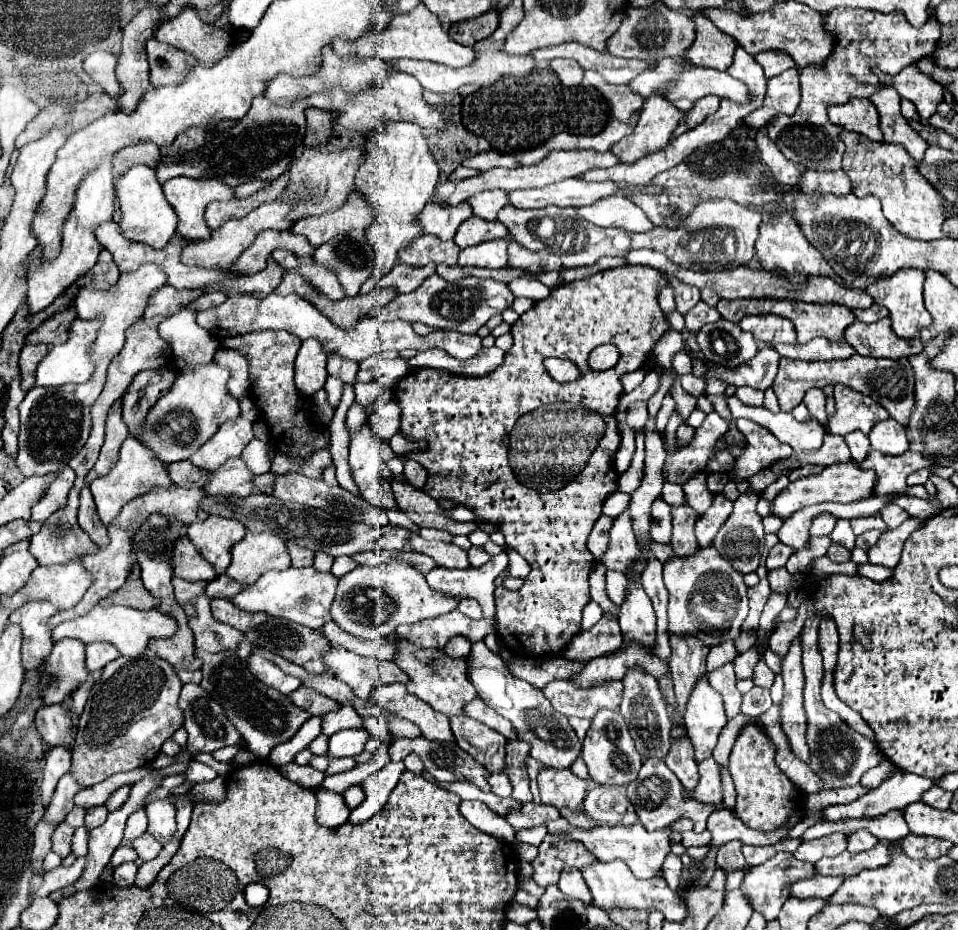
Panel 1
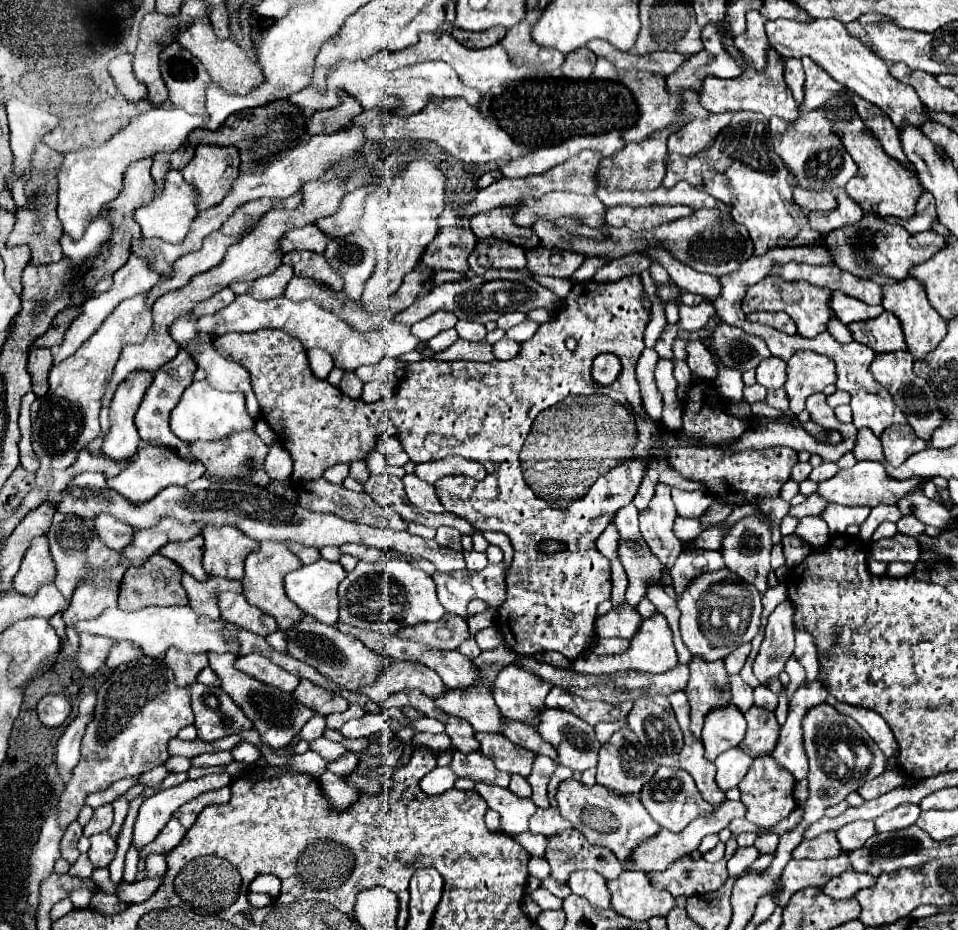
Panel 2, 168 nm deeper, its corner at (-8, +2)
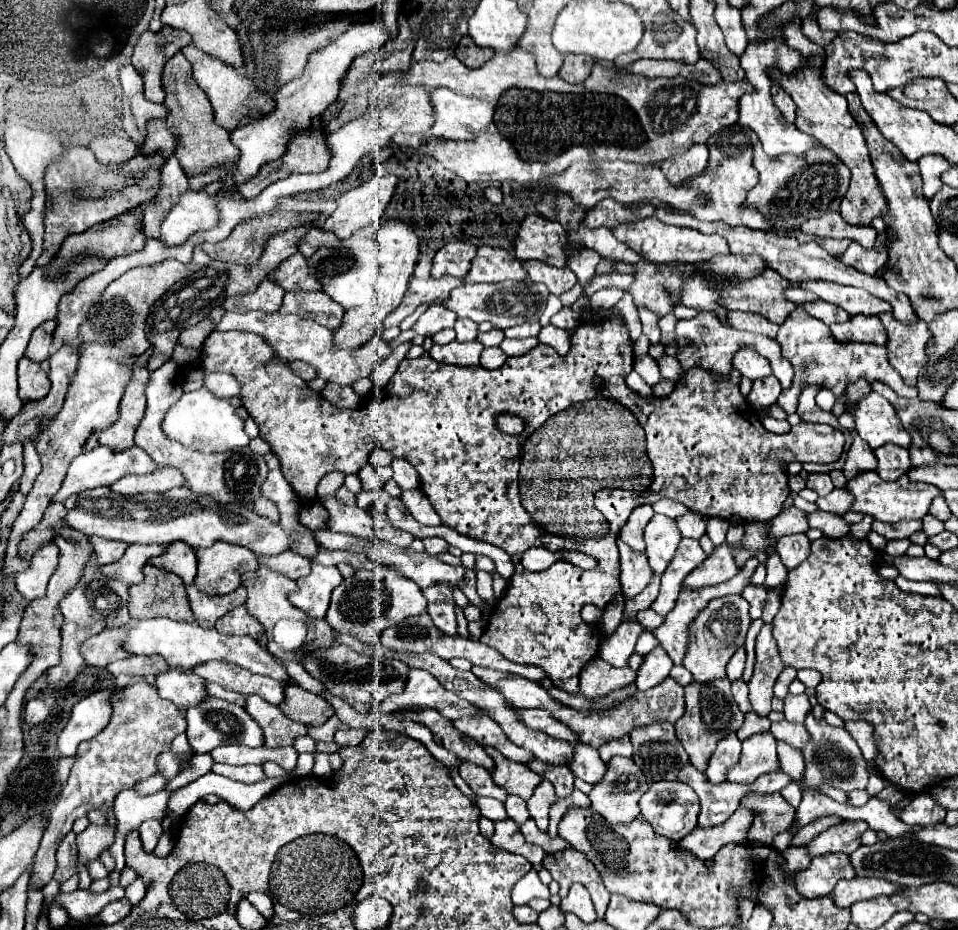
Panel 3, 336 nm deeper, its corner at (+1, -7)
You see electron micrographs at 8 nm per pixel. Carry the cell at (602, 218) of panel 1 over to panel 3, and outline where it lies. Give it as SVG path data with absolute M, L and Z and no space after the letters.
M655 216L645 218L645 220L637 220L633 224L619 224L619 228L615 228L613 234L621 242L625 242L627 246L639 250L649 262L655 262L655 264L663 264L663 262L671 262L671 260L705 262L717 254L729 254L729 246L727 246L725 238L721 238L717 234L707 236L707 234L701 234L701 232L691 230L691 228L669 226L669 224L663 224L661 220L657 220Z

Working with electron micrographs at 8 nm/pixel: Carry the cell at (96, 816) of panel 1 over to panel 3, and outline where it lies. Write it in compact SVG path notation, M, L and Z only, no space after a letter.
M89 824L87 830L77 834L77 848L79 848L79 862L77 862L77 872L79 872L79 888L87 890L91 880L87 872L87 862L95 860L101 856L103 850L107 850L115 842L113 828L107 826L97 826Z

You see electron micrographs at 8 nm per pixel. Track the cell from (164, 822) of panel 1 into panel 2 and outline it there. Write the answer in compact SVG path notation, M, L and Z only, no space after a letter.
M172 817L166 823L166 827L160 831L160 835L144 851L140 851L140 857L144 859L148 855L148 851L160 851L160 853L172 851L184 839L184 833L186 833L186 829L180 825L180 821L176 817Z

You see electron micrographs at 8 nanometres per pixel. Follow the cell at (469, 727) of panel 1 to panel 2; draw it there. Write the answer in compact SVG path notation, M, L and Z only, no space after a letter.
M476 733L476 739L480 743L482 755L488 755L500 771L518 773L518 775L526 777L528 771L532 769L534 753L512 743L504 735L500 735L500 733Z

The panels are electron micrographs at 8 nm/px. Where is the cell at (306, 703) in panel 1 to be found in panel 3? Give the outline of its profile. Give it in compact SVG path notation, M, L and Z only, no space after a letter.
M285 684L285 700L279 704L279 708L295 722L301 722L305 726L319 726L329 720L335 710L333 706L313 692L303 690L297 684Z

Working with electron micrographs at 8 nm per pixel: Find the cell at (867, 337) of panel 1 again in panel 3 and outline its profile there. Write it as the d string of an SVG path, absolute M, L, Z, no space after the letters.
M851 316L849 322L843 324L831 324L831 332L841 342L873 342L873 344L885 344L883 326L877 316Z

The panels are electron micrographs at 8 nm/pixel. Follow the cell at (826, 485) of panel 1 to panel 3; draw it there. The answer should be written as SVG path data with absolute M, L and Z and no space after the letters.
M863 472L855 480L849 480L845 488L855 496L855 504L851 506L851 510L871 514L873 518L889 524L899 520L921 520L929 512L933 498L941 496L941 490L931 484L913 482L907 476L901 476L899 480L889 482L889 480L883 480L877 472Z

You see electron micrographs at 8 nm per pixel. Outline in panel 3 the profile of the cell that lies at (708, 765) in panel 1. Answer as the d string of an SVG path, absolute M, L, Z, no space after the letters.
M759 732L743 742L741 760L729 772L729 782L751 784L761 774L769 774L775 770L781 770L777 756L777 740L771 732Z

